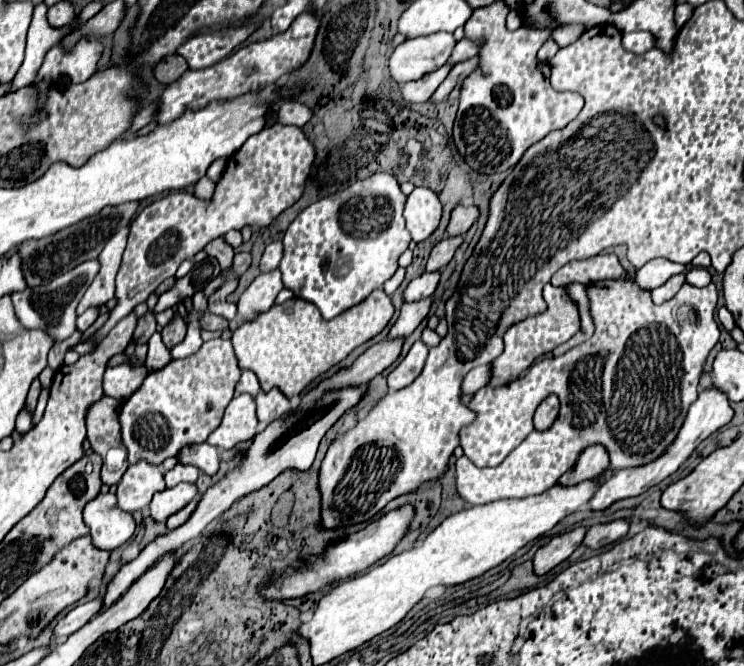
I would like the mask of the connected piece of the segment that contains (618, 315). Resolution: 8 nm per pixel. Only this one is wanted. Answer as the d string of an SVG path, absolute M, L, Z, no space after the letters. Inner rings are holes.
M634 280L596 282L588 286L588 296L592 318L596 324L596 332L590 340L574 346L562 356L546 356L534 362L524 372L524 376L520 376L520 380L508 386L500 386L494 390L480 388L470 400L468 406L478 412L478 418L470 426L462 428L460 446L464 448L464 454L480 468L465 455L457 459L456 488L462 500L470 504L486 504L502 498L524 498L542 494L544 490L554 486L558 478L570 466L574 466L578 454L594 442L602 442L610 450L610 466L614 466L614 470L640 466L662 454L662 450L666 450L666 446L674 440L674 434L678 434L690 404L698 398L698 378L702 374L702 364L720 336L720 328L714 320L718 298L716 286L708 284L704 288L698 288L686 282L672 300L660 306L654 304L650 292L642 290ZM688 310L694 312L694 320L686 318ZM550 392L558 394L560 398L560 414L550 428L532 430L534 410Z

